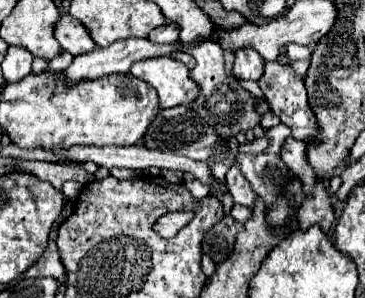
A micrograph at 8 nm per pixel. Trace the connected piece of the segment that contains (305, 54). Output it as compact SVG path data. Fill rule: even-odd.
M288 44L286 46L286 50L288 50L288 58L310 58L310 52L312 52L312 48L308 48L308 46L298 46L298 44Z

